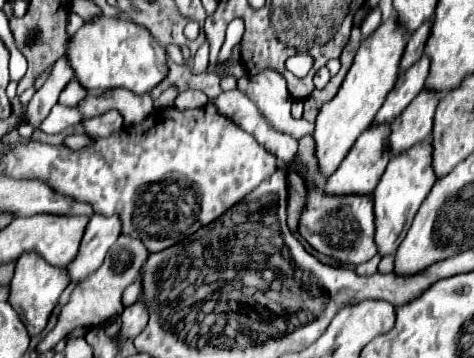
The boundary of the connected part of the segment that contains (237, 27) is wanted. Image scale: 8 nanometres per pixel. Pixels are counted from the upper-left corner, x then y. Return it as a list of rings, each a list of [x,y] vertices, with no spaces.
[[[233,19],[233,21],[229,23],[229,27],[227,27],[227,39],[225,39],[223,47],[221,47],[219,61],[229,59],[233,45],[235,45],[235,43],[239,43],[239,41],[241,41],[241,37],[243,37],[243,19]]]

